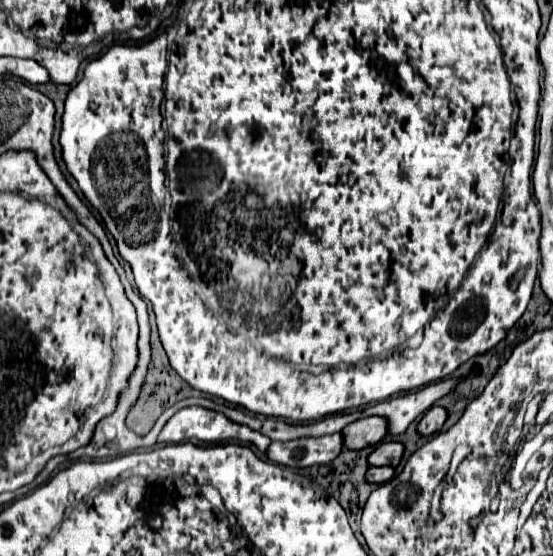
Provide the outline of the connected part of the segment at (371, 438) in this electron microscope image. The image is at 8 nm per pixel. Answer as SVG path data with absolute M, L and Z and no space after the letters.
M364 417L356 423L350 423L344 431L346 449L364 449L380 443L388 435L386 417Z

